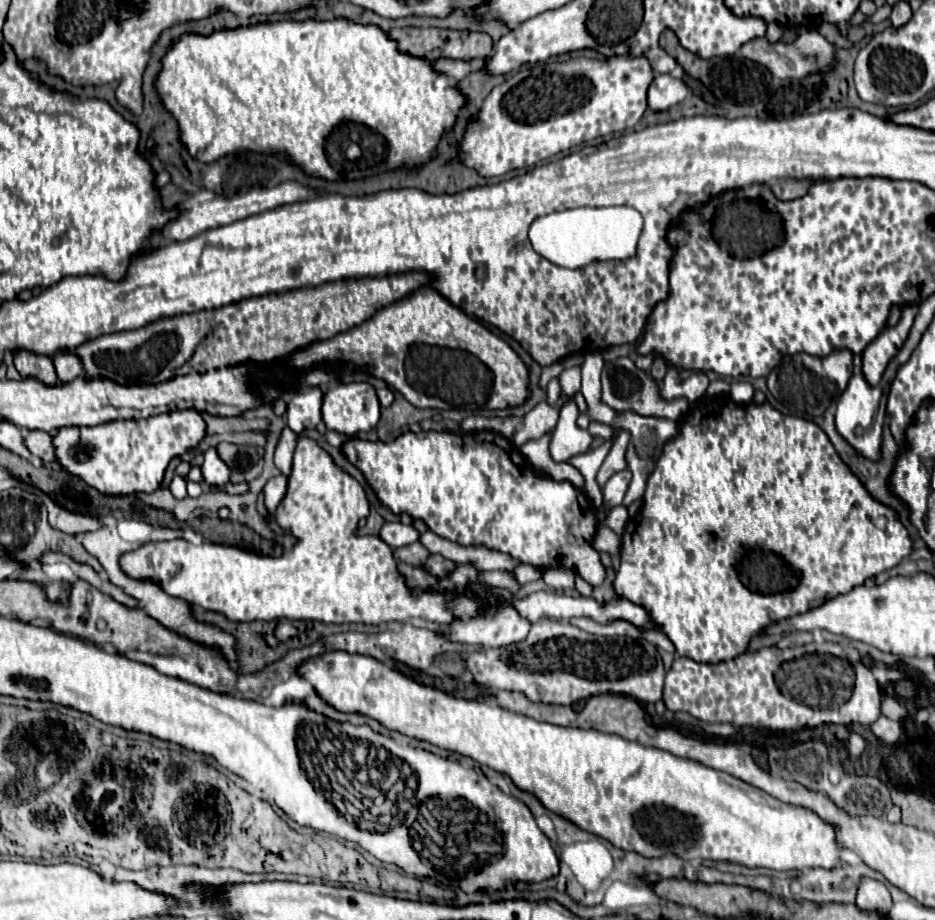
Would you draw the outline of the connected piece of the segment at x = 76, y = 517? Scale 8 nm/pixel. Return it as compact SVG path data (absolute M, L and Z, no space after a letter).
M46 502L46 506L48 506L50 526L54 526L66 534L80 534L86 530L98 530L102 524L100 518L96 518L96 516L88 516L88 514L82 516L82 514L68 512L66 508L62 508L56 502Z

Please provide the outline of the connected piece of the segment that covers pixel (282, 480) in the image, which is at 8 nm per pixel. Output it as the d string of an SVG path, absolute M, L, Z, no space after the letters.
M283 474L276 476L269 480L263 488L263 495L265 498L265 506L274 512L280 502L282 501L288 486L288 478Z

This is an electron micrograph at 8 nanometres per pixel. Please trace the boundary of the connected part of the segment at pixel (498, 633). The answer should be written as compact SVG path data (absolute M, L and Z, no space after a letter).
M502 608L494 616L478 616L474 620L454 622L448 630L448 636L456 642L502 648L526 640L530 632L530 622L522 620L514 608Z

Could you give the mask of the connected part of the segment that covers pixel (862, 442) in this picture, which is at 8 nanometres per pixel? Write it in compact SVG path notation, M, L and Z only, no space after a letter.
M894 358L888 368L884 378L880 380L878 386L870 386L866 384L862 374L856 374L850 378L848 388L842 392L842 396L838 398L838 406L836 406L836 430L838 434L864 458L878 462L882 458L882 426L884 426L884 418L886 418L886 400L888 400L888 390L890 390L890 382L894 380L896 372L900 368L900 360Z

